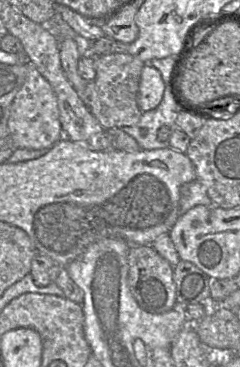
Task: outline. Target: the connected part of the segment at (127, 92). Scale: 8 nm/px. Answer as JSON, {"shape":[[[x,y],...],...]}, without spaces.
{"shape":[[[129,53],[104,54],[104,55],[99,55],[95,57],[96,76],[92,81],[87,81],[86,87],[82,93],[82,101],[84,102],[86,107],[89,109],[91,114],[98,120],[98,122],[104,129],[122,128],[124,126],[134,126],[138,124],[141,114],[142,114],[142,111],[140,110],[138,106],[138,89],[139,89],[139,83],[140,83],[140,75],[141,75],[141,71],[144,65],[145,65],[145,62],[143,62],[142,60],[140,60],[139,58],[133,55],[130,55]]]}

